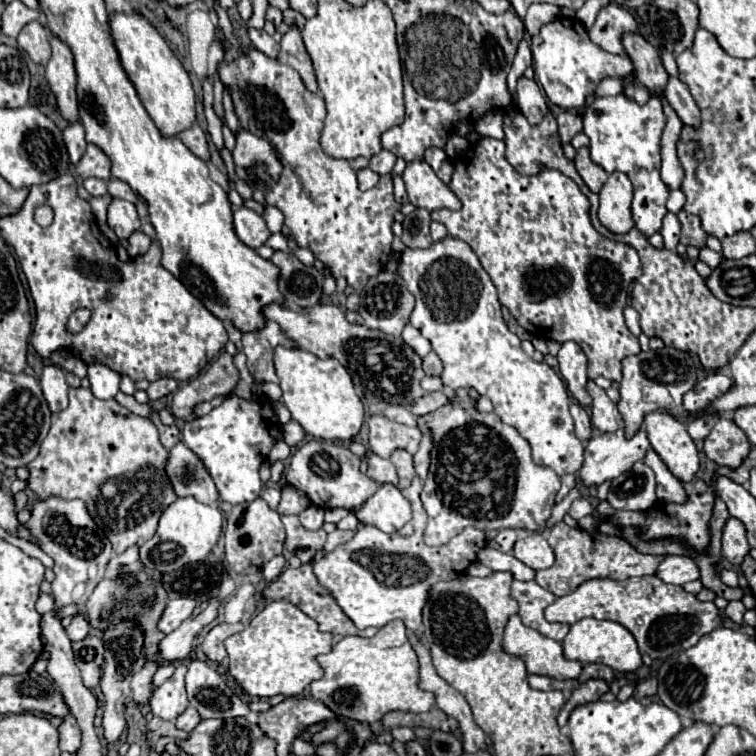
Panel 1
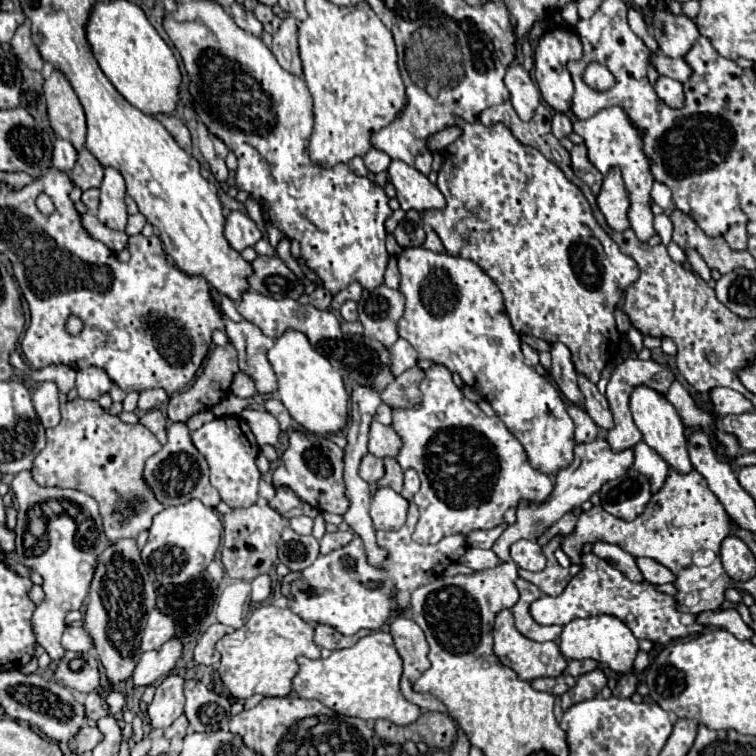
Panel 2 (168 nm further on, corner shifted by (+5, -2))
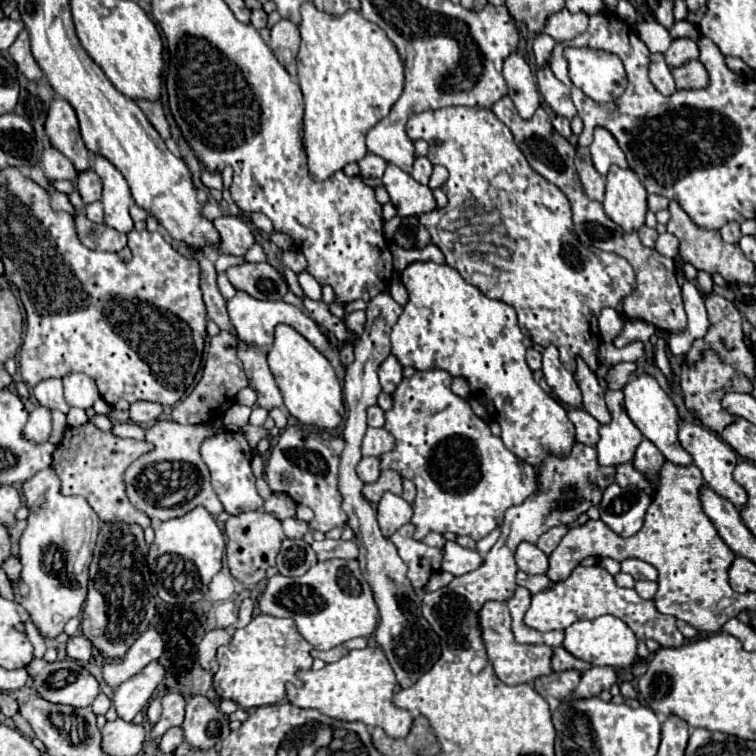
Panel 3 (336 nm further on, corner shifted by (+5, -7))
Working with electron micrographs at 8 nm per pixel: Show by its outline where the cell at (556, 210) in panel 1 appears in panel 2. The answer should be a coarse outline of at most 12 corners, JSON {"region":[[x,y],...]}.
{"region":[[457,120],[425,224],[593,384],[639,276],[557,164]]}

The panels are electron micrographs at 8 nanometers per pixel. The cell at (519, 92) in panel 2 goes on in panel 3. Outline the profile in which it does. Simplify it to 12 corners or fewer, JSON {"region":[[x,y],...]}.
{"region":[[521,53],[503,63],[519,115],[531,119],[541,105],[535,75]]}

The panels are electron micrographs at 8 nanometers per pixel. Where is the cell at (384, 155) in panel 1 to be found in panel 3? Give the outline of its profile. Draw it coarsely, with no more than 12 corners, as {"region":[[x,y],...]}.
{"region":[[367,153],[359,161],[361,177],[381,179],[387,161]]}

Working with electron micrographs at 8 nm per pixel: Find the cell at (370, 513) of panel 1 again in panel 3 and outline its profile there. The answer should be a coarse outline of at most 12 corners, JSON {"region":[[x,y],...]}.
{"region":[[393,493],[381,497],[377,521],[391,537],[413,515],[411,505]]}

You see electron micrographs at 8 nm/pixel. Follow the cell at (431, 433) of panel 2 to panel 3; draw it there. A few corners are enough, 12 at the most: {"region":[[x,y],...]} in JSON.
{"region":[[449,373],[393,391],[379,457],[411,523],[479,541],[537,491]]}

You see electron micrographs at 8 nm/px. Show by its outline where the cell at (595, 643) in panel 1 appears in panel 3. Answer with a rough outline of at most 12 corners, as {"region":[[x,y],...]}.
{"region":[[617,617],[577,621],[563,647],[591,665],[637,661],[637,637]]}

